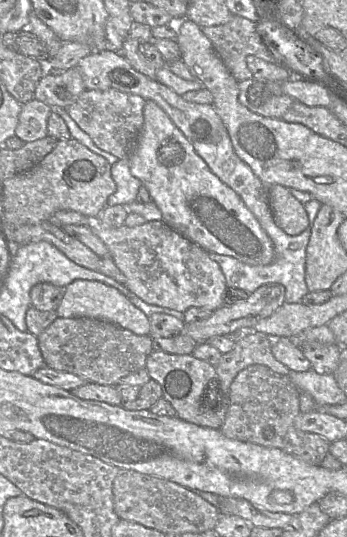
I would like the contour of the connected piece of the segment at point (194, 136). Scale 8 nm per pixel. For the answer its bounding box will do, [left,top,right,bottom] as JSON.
[111,69,229,143]

